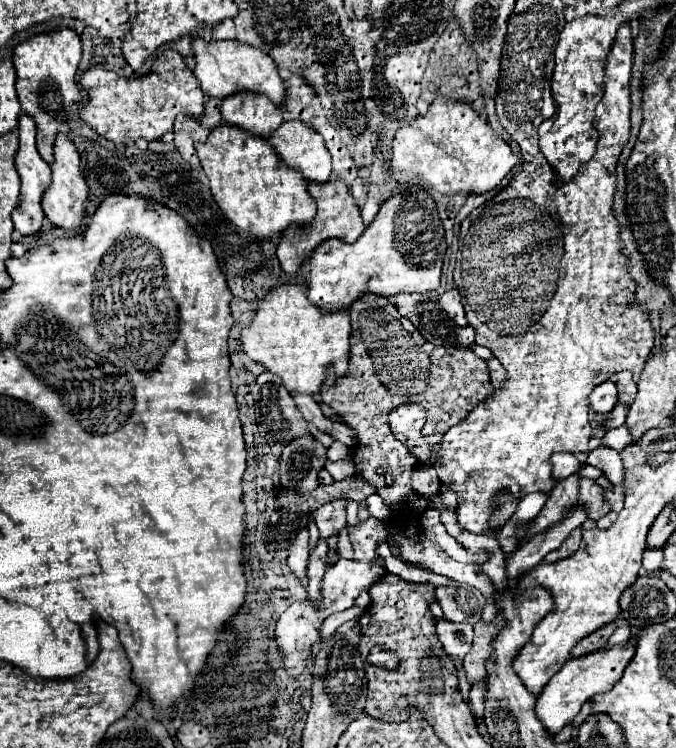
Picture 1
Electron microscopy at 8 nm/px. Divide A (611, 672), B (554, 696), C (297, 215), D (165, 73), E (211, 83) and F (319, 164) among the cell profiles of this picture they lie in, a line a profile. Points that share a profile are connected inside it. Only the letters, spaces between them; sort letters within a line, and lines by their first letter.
A B
C
D
E
F

